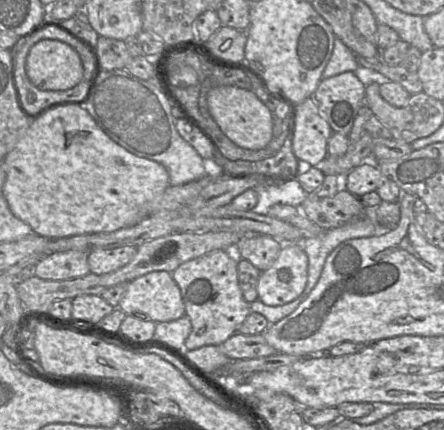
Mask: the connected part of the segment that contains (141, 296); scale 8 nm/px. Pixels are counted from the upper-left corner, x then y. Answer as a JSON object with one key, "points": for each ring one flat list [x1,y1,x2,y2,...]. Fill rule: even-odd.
{"points":[[153,271,130,281,118,308,126,315,143,312,155,323,185,315,180,289,166,271]]}

